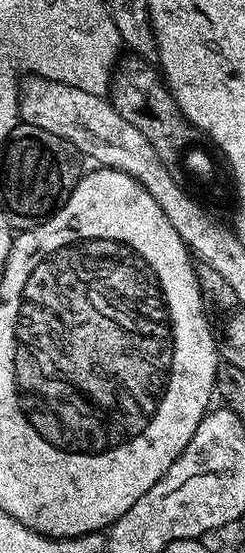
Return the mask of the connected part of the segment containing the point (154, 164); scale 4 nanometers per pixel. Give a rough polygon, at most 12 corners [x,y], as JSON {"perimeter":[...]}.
{"perimeter":[[33,76],[20,121],[142,183],[193,258],[229,226],[107,96]]}

